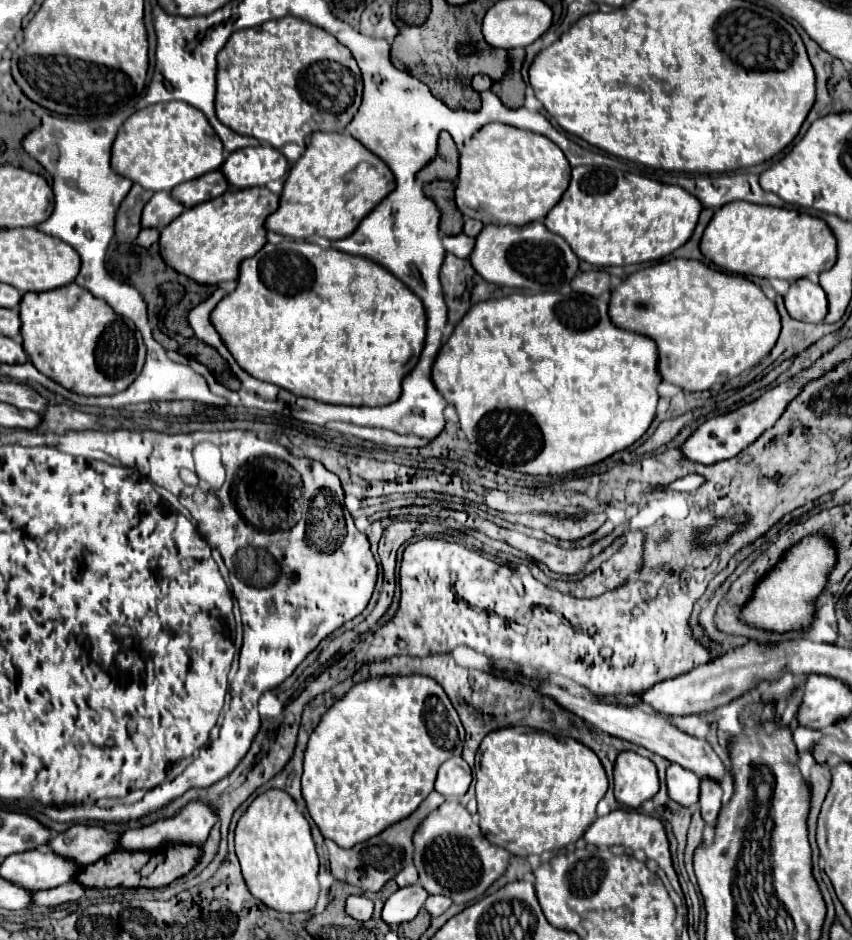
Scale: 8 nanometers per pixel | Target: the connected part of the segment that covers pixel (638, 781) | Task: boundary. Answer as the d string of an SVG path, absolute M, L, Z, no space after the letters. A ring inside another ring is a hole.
M622 750L614 762L614 794L628 808L638 808L658 792L658 770L652 760Z

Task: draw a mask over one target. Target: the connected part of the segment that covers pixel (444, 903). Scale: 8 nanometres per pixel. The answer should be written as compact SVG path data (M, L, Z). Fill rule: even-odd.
M440 894L440 896L428 896L424 908L428 910L428 914L430 914L432 918L436 918L436 916L440 916L442 912L446 912L446 910L450 908L450 904L452 904L452 900L450 900L450 898L444 898L444 896Z

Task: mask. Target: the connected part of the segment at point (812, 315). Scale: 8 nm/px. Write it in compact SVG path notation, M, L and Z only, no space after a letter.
M800 278L790 284L784 296L784 306L792 318L812 324L824 322L824 316L828 312L824 290L808 278Z

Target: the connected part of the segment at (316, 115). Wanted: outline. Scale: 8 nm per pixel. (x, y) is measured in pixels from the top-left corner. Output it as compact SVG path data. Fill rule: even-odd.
M294 16L268 20L258 28L238 30L230 36L218 54L216 72L216 116L238 134L252 136L272 148L282 148L288 142L306 146L312 132L338 132L348 126L362 98L362 78L350 50L332 34Z

